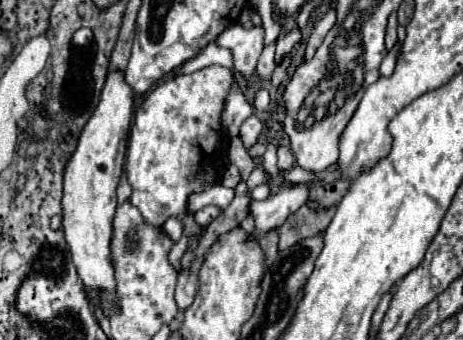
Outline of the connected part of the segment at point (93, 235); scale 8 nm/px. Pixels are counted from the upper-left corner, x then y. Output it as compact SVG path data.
M110 70L106 76L106 84L102 88L100 102L92 118L86 122L82 136L78 140L78 148L64 172L64 198L62 198L64 234L66 242L70 244L78 276L84 282L84 286L92 292L96 306L100 302L98 292L114 288L110 238L112 238L112 218L118 206L116 186L126 158L132 108L134 108L134 94L126 82L126 74L122 70Z

